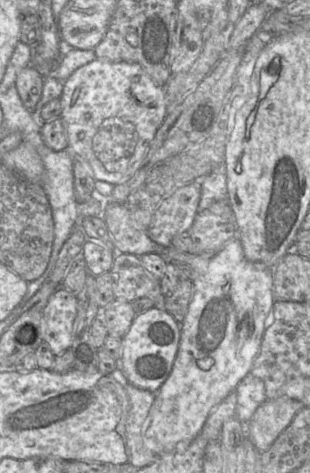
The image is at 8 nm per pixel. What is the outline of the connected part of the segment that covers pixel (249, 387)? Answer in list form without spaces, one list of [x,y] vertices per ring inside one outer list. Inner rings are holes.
[[[248,373],[237,385],[236,417],[242,423],[248,423],[256,409],[266,401],[264,382]]]

